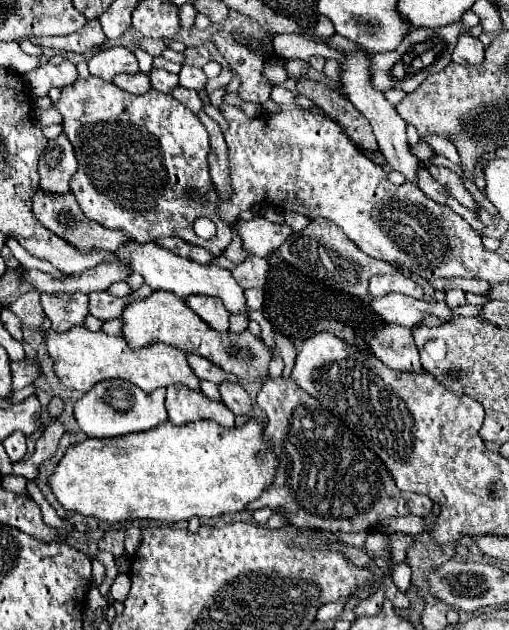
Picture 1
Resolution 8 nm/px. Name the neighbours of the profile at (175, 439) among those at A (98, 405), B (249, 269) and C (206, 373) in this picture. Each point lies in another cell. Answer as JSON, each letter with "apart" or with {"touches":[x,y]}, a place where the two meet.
{"A":{"touches":[129,433]},"B":"apart","C":"apart"}

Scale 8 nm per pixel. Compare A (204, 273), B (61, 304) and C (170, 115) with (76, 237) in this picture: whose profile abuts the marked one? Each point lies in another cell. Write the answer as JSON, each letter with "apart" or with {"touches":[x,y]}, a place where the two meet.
{"A":{"touches":[121,244]},"B":"apart","C":{"touches":[93,219]}}

